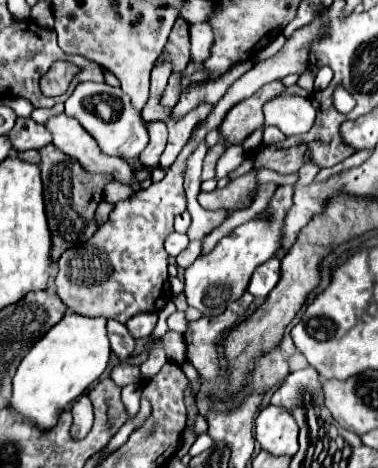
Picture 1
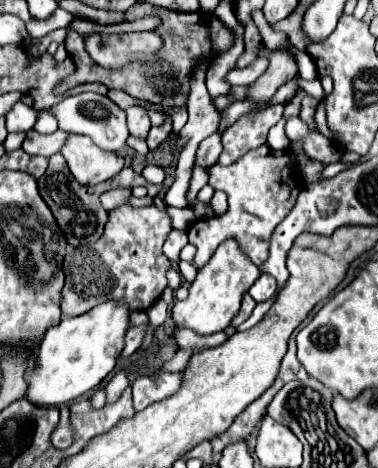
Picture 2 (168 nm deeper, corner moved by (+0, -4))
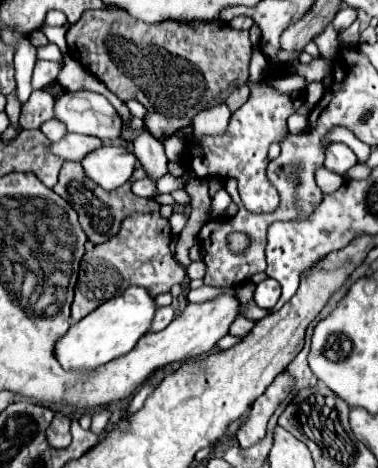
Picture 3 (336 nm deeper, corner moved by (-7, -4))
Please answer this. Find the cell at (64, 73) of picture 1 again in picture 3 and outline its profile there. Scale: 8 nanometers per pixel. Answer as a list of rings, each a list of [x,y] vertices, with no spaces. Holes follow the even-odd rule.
[[[87,10],[77,24],[67,30],[67,46],[73,58],[81,60],[87,72],[97,76],[115,96],[123,102],[139,100],[147,106],[145,128],[159,140],[175,134],[179,128],[191,124],[193,116],[199,114],[219,92],[223,92],[231,82],[245,84],[249,76],[251,42],[247,30],[235,30],[223,20],[209,22],[157,22],[145,24],[133,18],[125,10]]]

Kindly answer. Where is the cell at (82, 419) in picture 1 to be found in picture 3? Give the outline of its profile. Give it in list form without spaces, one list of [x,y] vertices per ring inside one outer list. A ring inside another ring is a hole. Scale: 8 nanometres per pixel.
[[[55,414],[55,420],[51,422],[47,430],[47,440],[53,448],[67,448],[71,444],[71,432],[69,432],[69,418],[65,414]]]

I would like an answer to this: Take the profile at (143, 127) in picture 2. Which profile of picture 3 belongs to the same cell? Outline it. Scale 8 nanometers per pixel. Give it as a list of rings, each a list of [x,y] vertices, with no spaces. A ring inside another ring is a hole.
[[[143,130],[133,138],[133,154],[143,164],[147,176],[153,182],[163,174],[167,174],[167,156],[163,144],[155,140],[149,130]]]

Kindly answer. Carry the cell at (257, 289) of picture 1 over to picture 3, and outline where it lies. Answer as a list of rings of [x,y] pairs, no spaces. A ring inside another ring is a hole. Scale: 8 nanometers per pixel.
[[[265,278],[261,284],[257,284],[257,290],[255,290],[255,302],[259,308],[273,308],[277,304],[281,296],[281,286],[277,280],[273,278]]]

